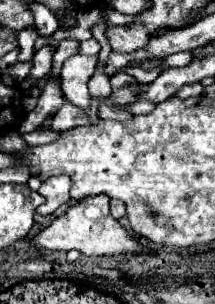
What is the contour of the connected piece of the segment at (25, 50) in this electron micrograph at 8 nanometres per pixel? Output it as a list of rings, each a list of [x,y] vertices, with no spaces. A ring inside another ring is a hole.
[[[26,29],[24,33],[20,33],[20,37],[18,37],[18,41],[20,41],[18,61],[20,61],[20,63],[32,59],[32,47],[34,47],[34,41],[36,41],[36,39],[38,39],[36,29]]]

